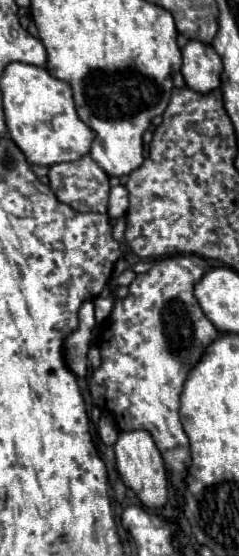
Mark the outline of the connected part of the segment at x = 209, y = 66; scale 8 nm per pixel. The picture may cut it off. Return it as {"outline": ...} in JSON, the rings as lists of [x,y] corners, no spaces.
{"outline":[[[189,41],[183,47],[181,55],[181,73],[191,89],[203,89],[203,93],[207,93],[207,89],[217,89],[221,85],[219,73],[223,71],[223,63],[211,45],[201,41]]]}

